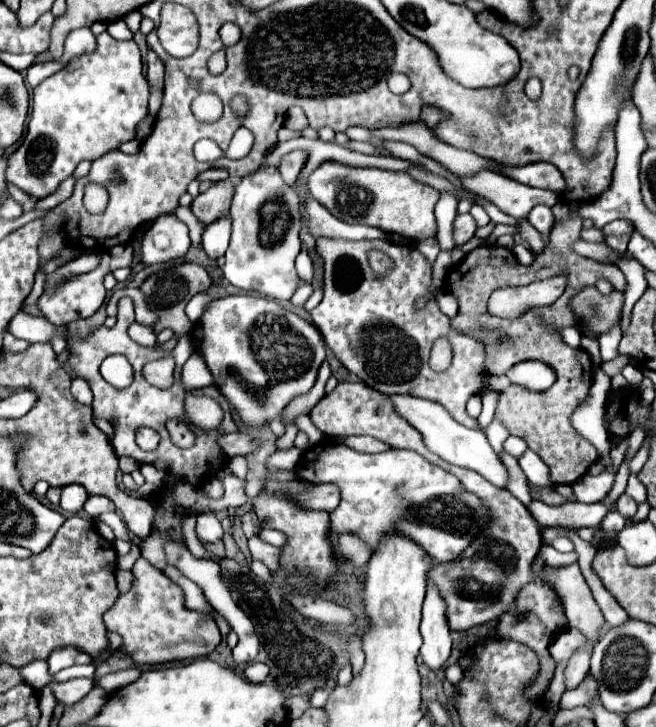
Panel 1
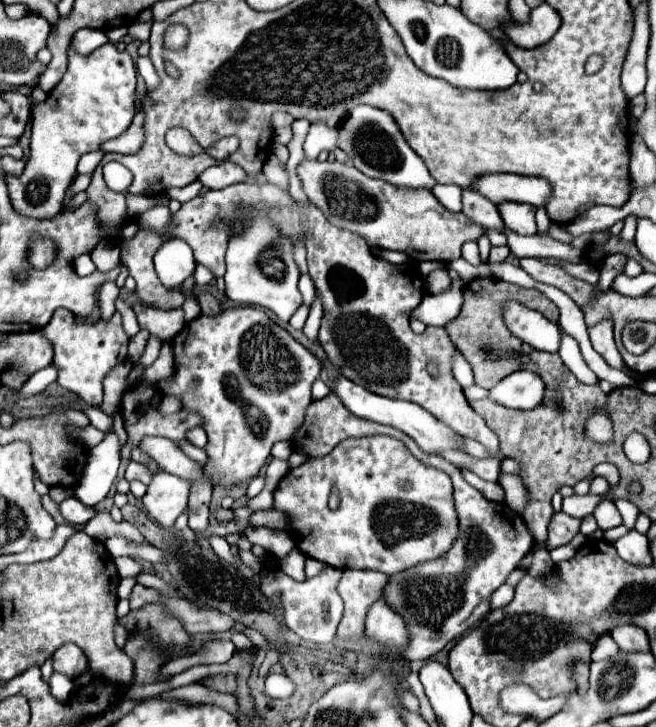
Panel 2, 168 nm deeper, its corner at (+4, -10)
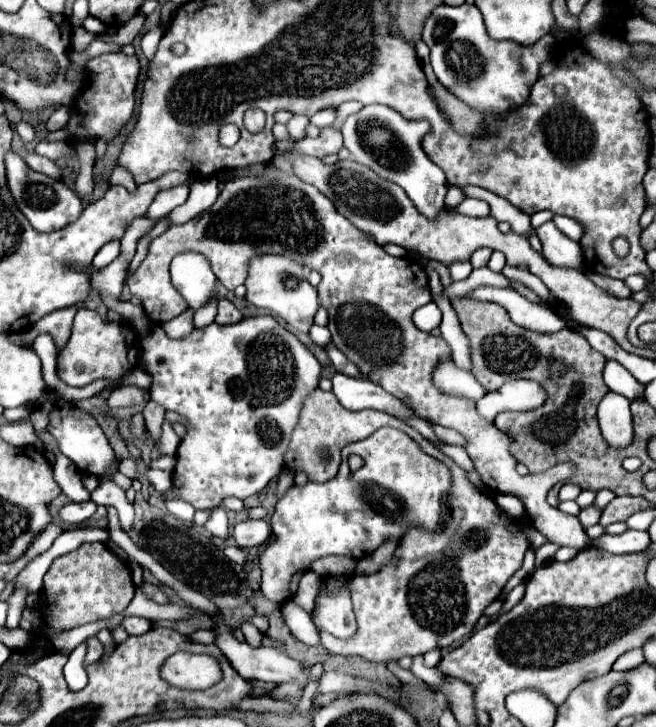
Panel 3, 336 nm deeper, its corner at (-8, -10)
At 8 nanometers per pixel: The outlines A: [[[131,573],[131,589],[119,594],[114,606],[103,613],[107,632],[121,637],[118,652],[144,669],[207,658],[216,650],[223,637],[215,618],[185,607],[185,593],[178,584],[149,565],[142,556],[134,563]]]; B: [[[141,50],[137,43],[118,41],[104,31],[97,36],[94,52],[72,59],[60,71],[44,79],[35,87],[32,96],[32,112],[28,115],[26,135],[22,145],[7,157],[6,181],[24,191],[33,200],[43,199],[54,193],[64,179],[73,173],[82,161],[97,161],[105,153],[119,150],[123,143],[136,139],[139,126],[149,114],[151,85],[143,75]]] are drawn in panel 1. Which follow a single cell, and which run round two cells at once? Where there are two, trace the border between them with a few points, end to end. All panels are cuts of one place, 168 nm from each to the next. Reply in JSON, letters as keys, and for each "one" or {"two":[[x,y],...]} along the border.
{"A":"one","B":"one"}

